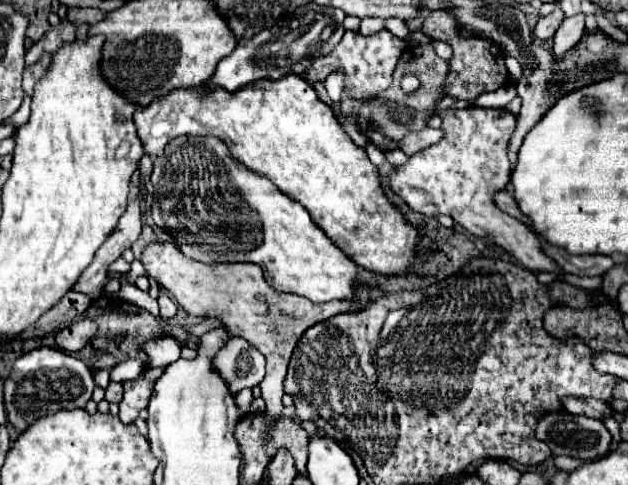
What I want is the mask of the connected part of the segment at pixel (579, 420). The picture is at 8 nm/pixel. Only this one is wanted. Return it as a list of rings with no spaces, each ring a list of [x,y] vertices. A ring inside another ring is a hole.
[[[550,411],[544,417],[540,417],[536,435],[540,437],[540,441],[544,441],[550,447],[552,455],[568,455],[576,459],[602,457],[612,445],[612,435],[602,421],[592,417],[582,417],[582,415],[570,415],[566,411]]]

